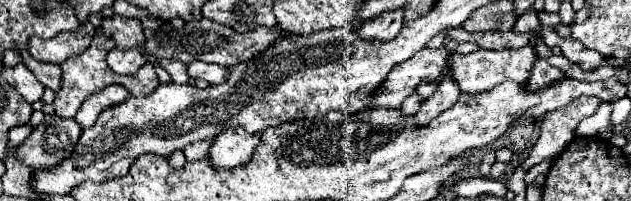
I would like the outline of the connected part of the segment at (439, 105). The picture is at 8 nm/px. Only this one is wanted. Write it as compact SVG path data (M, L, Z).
M446 73L446 75L442 77L442 81L438 83L436 93L434 93L432 97L428 97L428 99L422 103L420 111L414 115L416 125L428 125L434 117L438 117L438 113L444 113L446 109L450 109L450 107L458 101L460 93L462 93L462 91L458 89L458 83L454 81L452 73Z

